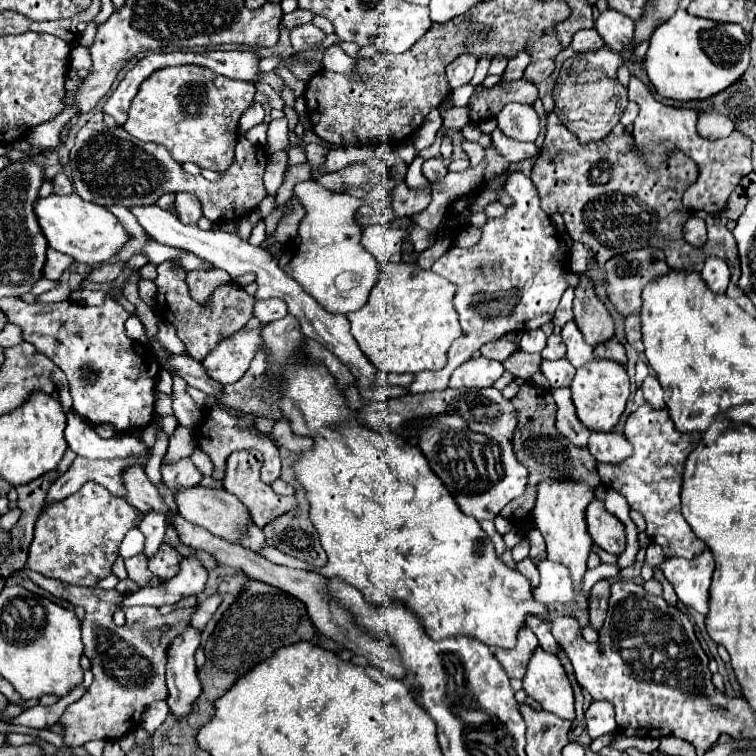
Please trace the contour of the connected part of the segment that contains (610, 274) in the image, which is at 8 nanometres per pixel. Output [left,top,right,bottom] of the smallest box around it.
[606,248,668,316]

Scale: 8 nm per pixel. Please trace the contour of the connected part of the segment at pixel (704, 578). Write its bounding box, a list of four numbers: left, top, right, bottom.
[660,550,714,616]

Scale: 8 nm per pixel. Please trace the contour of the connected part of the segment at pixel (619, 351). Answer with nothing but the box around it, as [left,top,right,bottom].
[594,338,626,364]

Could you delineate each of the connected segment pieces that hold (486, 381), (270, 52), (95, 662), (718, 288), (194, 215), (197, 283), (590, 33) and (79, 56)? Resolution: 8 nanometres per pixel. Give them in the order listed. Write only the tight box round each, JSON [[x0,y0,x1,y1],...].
[[450,356,504,388],[255,23,294,58],[26,568,196,746],[702,256,730,292],[176,192,202,224],[186,268,230,306],[572,28,604,52],[70,45,92,69]]

